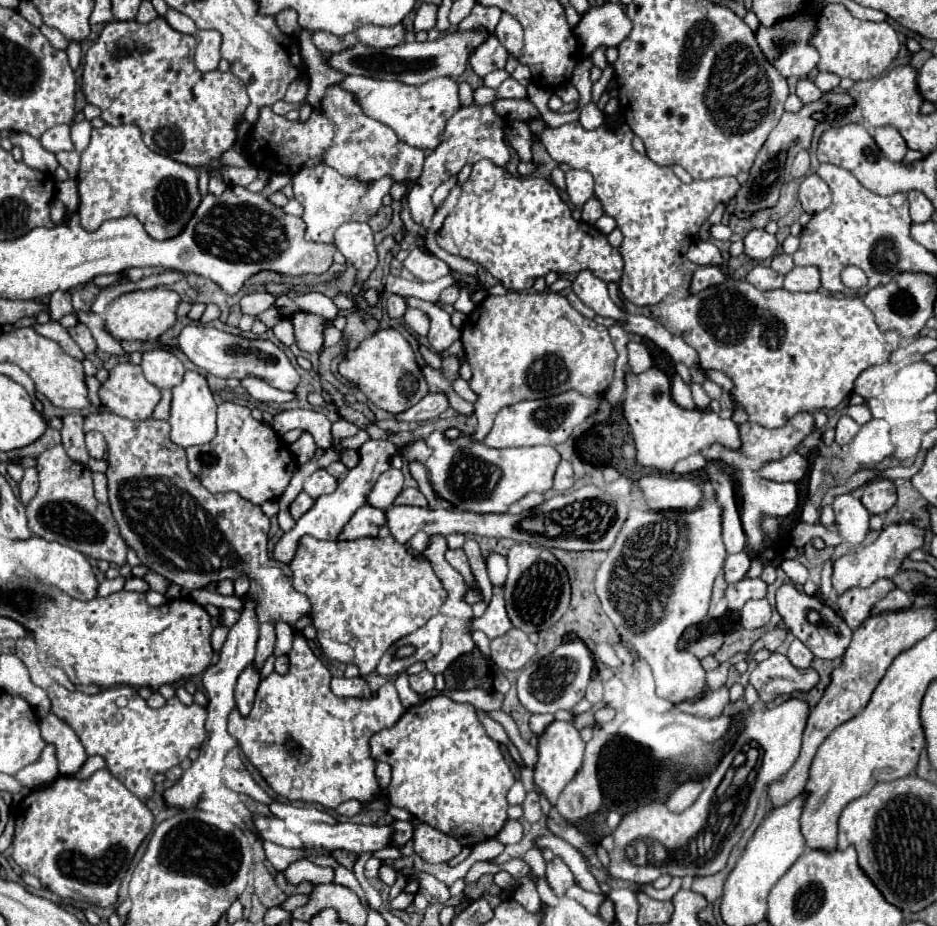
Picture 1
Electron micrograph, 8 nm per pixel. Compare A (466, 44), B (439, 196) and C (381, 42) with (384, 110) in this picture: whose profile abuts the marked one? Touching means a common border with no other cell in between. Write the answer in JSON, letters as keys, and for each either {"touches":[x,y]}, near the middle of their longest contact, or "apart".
{"A":{"touches":[400,81]},"B":"apart","C":"apart"}

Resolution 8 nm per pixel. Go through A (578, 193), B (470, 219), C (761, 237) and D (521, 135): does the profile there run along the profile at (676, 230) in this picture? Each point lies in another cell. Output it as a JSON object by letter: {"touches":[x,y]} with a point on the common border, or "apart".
{"A":{"touches":[593,180]},"B":{"touches":[623,264]},"C":"apart","D":{"touches":[532,131]}}

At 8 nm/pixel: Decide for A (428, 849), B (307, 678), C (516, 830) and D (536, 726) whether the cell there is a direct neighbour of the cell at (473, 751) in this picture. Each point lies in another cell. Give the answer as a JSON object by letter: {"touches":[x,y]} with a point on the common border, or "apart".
{"A":{"touches":[439,830]},"B":{"touches":[381,730]},"C":{"touches":[501,828]},"D":"apart"}

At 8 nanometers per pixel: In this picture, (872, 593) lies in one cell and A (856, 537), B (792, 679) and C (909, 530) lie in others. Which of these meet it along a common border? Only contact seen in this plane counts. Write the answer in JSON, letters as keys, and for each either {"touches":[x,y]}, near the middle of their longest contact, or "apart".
{"A":"apart","B":"apart","C":{"touches":[865,586]}}

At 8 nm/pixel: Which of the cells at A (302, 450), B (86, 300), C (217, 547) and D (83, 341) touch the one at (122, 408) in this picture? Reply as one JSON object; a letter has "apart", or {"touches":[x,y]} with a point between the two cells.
{"A":"apart","B":"apart","C":{"touches":[129,418]},"D":"apart"}

